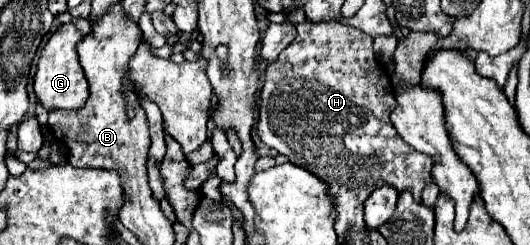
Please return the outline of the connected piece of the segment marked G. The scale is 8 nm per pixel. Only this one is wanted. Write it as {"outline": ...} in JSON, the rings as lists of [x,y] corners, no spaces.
{"outline":[[[73,18],[69,24],[59,26],[49,42],[45,44],[41,58],[37,62],[37,70],[33,76],[33,90],[35,96],[39,100],[39,104],[45,110],[77,110],[83,108],[87,98],[89,98],[89,84],[87,78],[83,76],[83,68],[77,60],[77,42],[87,36],[87,32],[91,32],[91,22],[89,20],[81,20],[81,18]]]}

